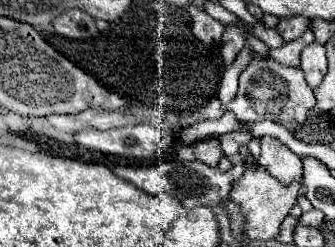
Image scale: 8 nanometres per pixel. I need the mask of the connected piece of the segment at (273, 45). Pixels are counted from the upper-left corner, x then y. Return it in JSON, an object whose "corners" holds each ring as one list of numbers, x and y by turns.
{"corners":[[262,21,256,25,256,27,252,27,252,33,258,37,258,39,262,39,270,49,278,49,278,47,282,47,286,41,276,33,276,29,264,29,264,25,262,25]]}

